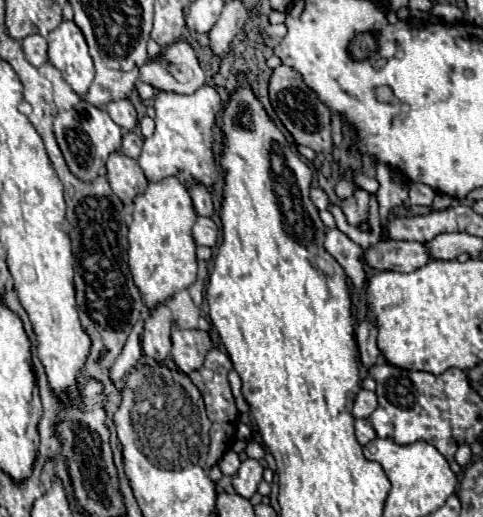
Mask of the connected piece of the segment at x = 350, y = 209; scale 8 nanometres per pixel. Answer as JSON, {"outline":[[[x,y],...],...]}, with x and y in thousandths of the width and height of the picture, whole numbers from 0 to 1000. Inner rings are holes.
{"outline":[[[737,364],[725,383],[716,383],[716,387],[704,391],[704,402],[716,414],[720,429],[729,437],[741,437],[762,418],[762,395],[766,395],[766,371],[758,371],[749,364]]]}

